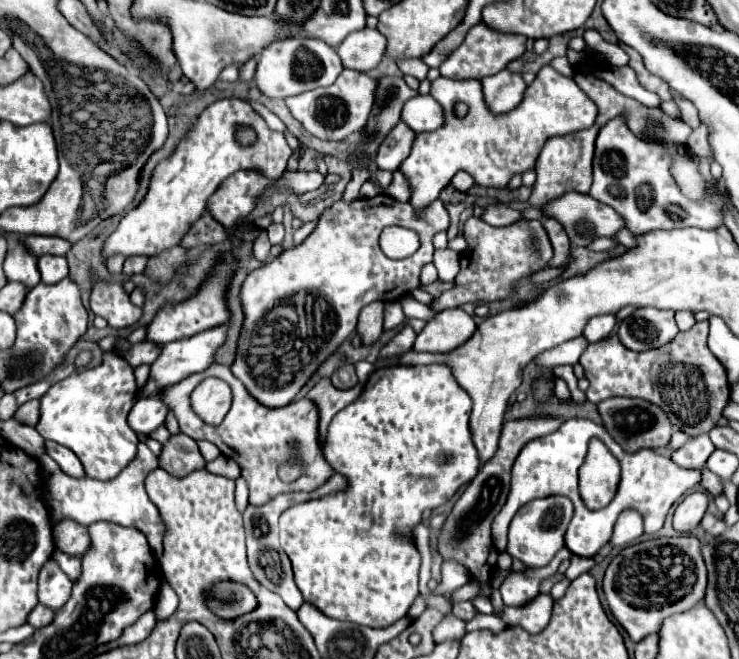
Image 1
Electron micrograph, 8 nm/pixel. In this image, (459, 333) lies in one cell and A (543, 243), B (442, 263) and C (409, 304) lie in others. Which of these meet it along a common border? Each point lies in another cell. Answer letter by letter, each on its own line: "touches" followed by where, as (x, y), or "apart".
A: touches (447, 308)
B: apart
C: touches (425, 323)

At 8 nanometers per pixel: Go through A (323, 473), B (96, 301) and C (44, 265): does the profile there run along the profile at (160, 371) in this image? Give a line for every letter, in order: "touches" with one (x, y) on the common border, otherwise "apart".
A: touches (185, 377)
B: apart
C: apart

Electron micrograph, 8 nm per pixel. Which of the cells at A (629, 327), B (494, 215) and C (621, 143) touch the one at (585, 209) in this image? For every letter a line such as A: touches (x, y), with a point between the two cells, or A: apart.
A: apart
B: apart
C: touches (609, 206)

